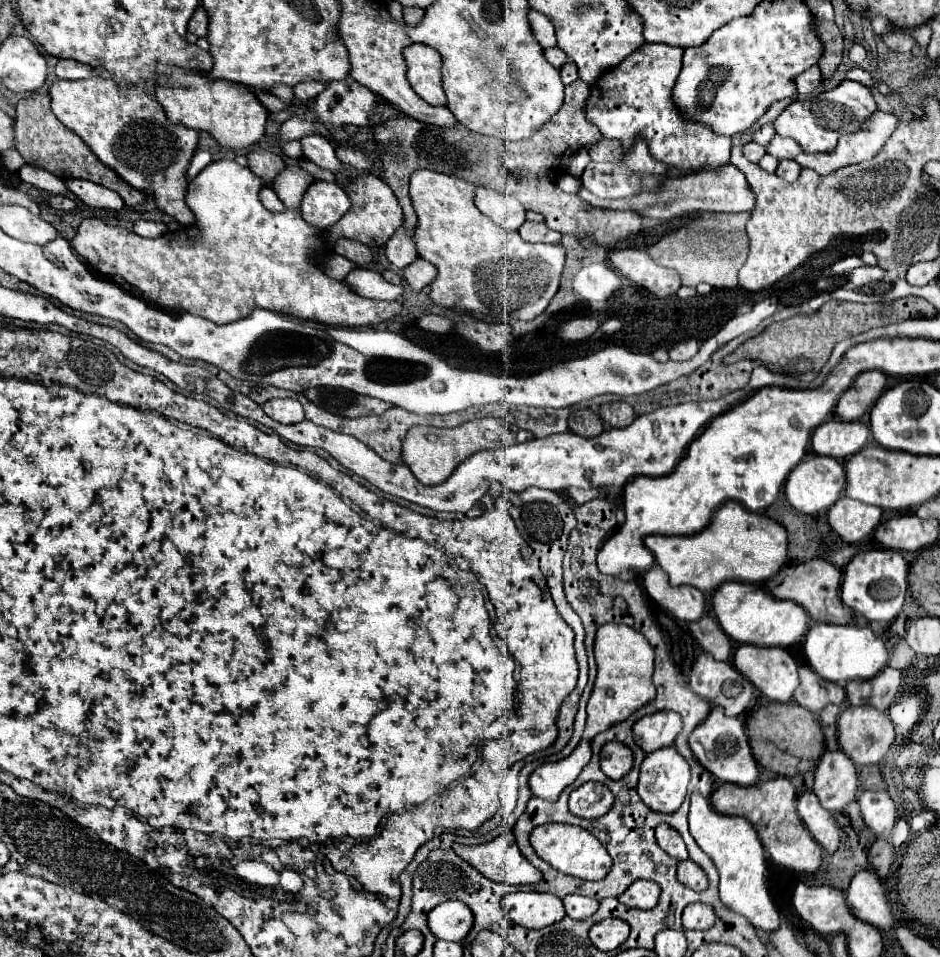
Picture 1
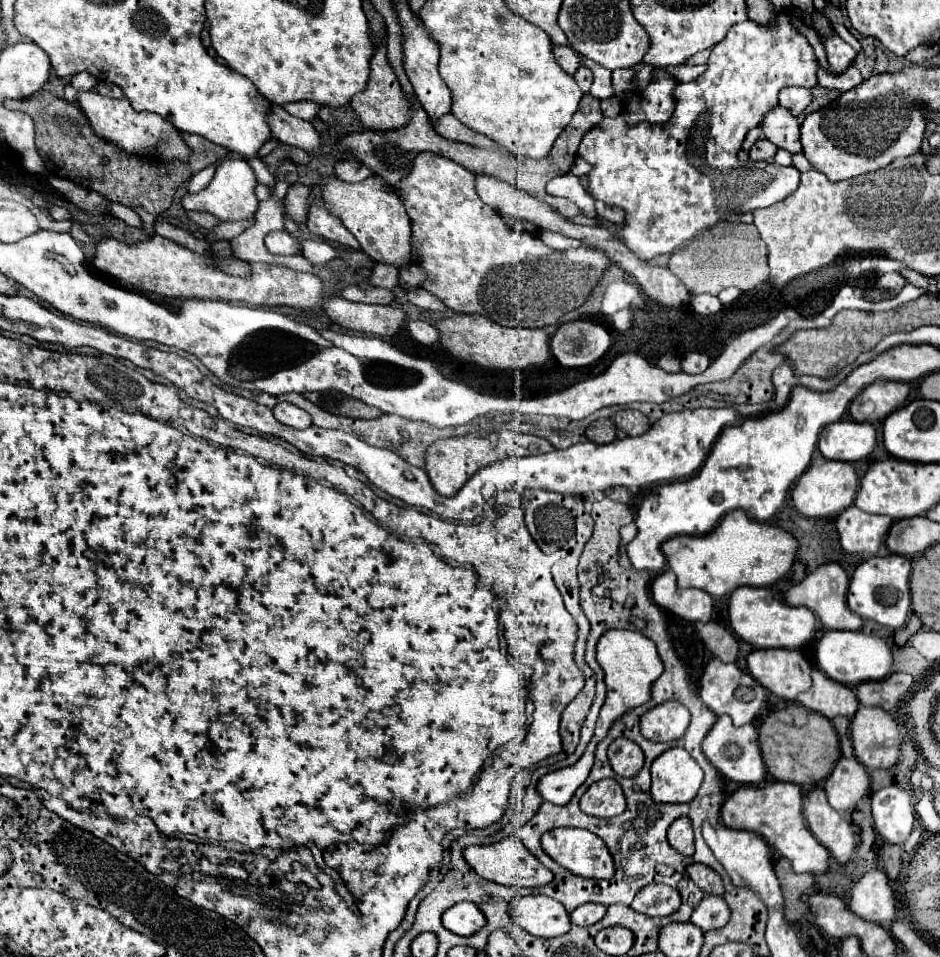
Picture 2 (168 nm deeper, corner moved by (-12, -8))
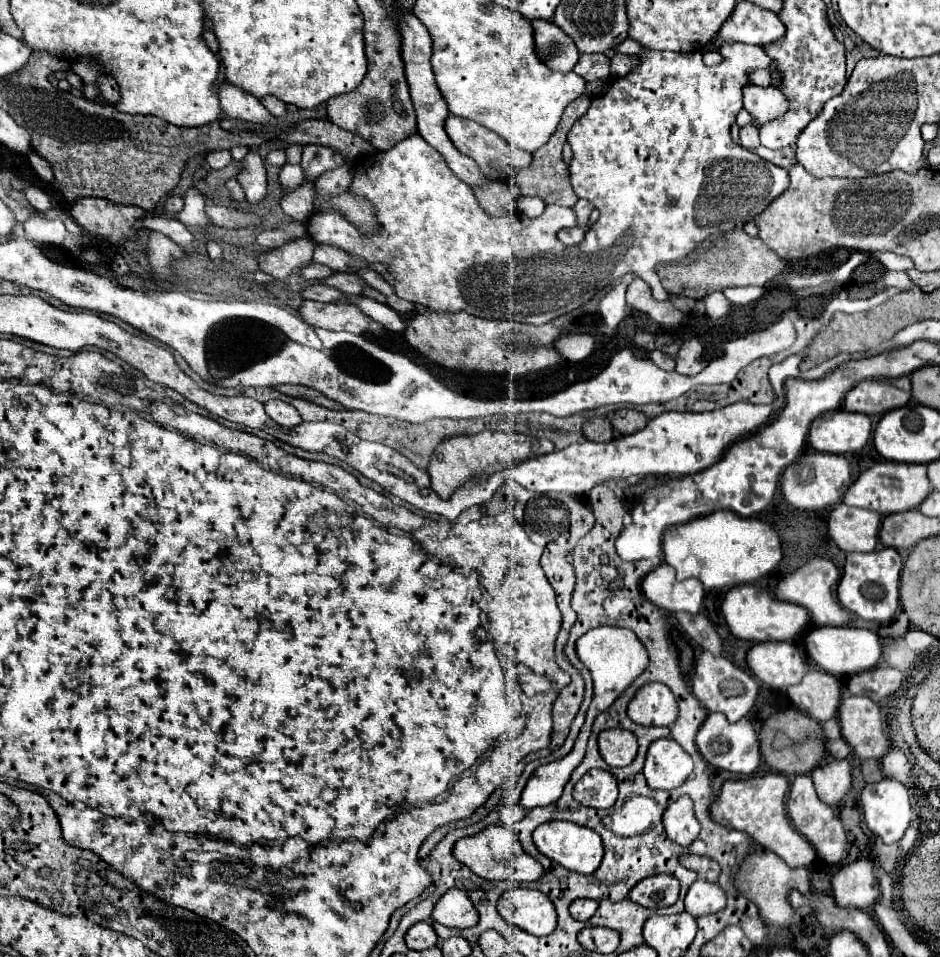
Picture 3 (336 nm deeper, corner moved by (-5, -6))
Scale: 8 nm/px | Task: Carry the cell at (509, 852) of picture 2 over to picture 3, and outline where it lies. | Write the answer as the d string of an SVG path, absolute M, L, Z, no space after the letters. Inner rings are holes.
M490 825L472 837L462 837L454 845L454 857L470 871L474 871L478 877L490 881L508 879L508 881L530 883L530 881L538 881L544 875L544 867L534 857L524 853L520 839L504 825Z

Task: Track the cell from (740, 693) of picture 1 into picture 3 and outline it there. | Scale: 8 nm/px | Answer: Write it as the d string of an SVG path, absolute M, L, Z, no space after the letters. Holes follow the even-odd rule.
M704 651L696 661L696 673L694 673L694 679L692 679L692 691L708 711L720 711L720 713L724 713L728 717L728 721L734 723L734 721L742 719L752 709L752 705L756 703L758 681L750 673L738 669L726 657L712 655L710 651Z

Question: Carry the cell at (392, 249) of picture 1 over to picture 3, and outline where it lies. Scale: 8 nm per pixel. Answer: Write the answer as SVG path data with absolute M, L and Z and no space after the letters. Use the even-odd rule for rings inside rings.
M332 273L330 277L322 279L320 283L334 287L334 289L342 289L342 293L348 293L348 295L360 295L366 285L366 281L356 273Z

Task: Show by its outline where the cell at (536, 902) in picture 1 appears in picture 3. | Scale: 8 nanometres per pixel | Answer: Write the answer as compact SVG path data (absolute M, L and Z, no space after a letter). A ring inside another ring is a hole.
M510 889L498 899L498 913L530 935L548 935L556 927L554 903L536 889Z

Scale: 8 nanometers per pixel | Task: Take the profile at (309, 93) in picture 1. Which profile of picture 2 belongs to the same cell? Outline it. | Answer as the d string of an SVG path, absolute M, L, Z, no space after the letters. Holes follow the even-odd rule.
M297 101L297 103L287 103L283 109L285 109L287 113L291 113L291 115L299 117L299 119L311 121L311 119L317 115L317 111L321 109L321 105L309 103L309 101Z

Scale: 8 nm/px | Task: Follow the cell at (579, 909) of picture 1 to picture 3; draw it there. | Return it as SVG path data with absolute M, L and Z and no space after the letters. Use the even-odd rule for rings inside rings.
M576 899L570 905L570 915L578 921L588 921L598 909L598 901L594 899Z

